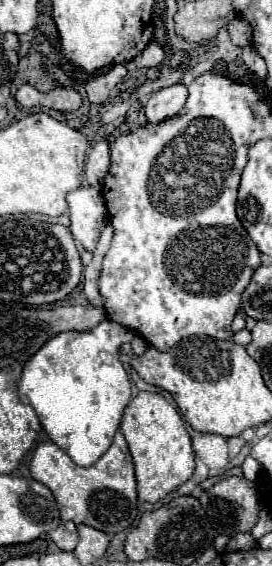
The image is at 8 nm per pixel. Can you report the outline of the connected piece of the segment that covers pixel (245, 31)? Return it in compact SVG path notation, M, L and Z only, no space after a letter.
M234 18L228 24L228 32L230 32L230 38L236 46L248 46L252 42L252 28L242 18Z

